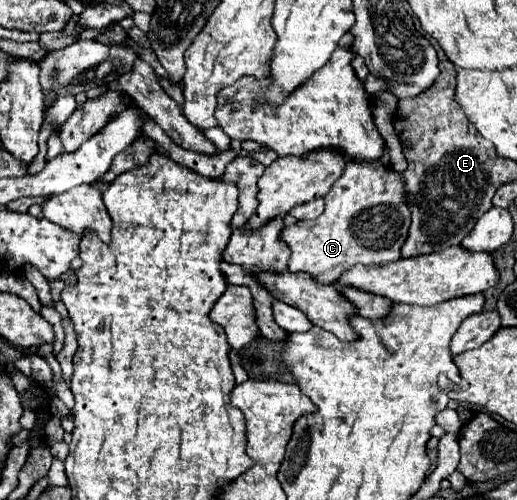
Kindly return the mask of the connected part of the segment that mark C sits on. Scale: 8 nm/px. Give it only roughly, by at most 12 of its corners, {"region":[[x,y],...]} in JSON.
{"region":[[348,162],[326,210],[282,230],[292,272],[332,284],[400,260],[402,174]]}

